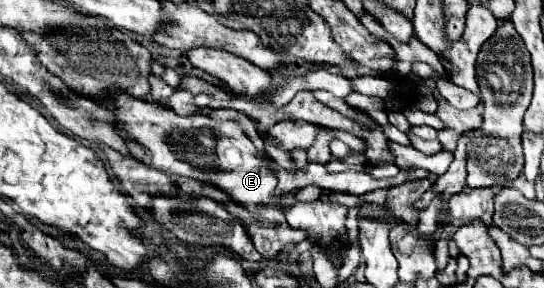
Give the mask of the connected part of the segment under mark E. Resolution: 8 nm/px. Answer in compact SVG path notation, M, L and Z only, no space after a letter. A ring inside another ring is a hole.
M116 92L116 96L110 98L112 106L116 108L120 130L124 132L124 138L128 138L128 146L136 160L172 176L186 176L204 184L210 182L248 212L262 208L262 202L272 206L274 202L280 202L280 210L286 212L294 202L298 202L296 194L300 190L290 190L276 196L278 178L270 168L274 160L252 144L236 120L216 122L208 114L194 114L184 118L174 110L158 106L152 98L142 100L124 92Z

